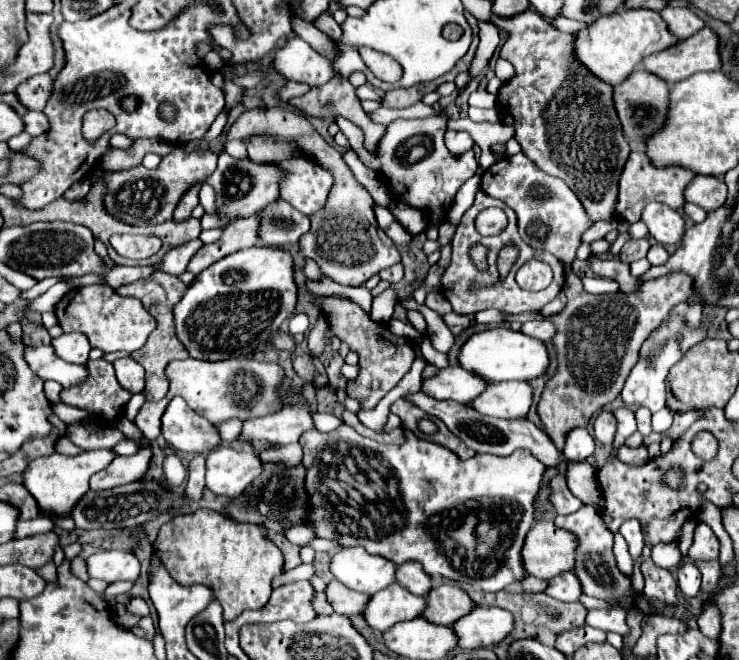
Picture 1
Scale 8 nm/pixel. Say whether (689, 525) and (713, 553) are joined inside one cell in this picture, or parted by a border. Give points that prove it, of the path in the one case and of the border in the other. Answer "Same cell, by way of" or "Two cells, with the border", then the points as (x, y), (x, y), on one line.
Two cells, with the border (689, 554), (689, 549), (691, 548), (691, 545), (693, 545), (697, 522)

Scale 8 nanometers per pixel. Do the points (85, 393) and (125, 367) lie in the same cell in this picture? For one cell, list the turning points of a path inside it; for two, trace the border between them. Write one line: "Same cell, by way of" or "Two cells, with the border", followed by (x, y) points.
Two cells, with the border (113, 364), (117, 379), (119, 380), (121, 387), (124, 387), (126, 390), (129, 390), (132, 394)

